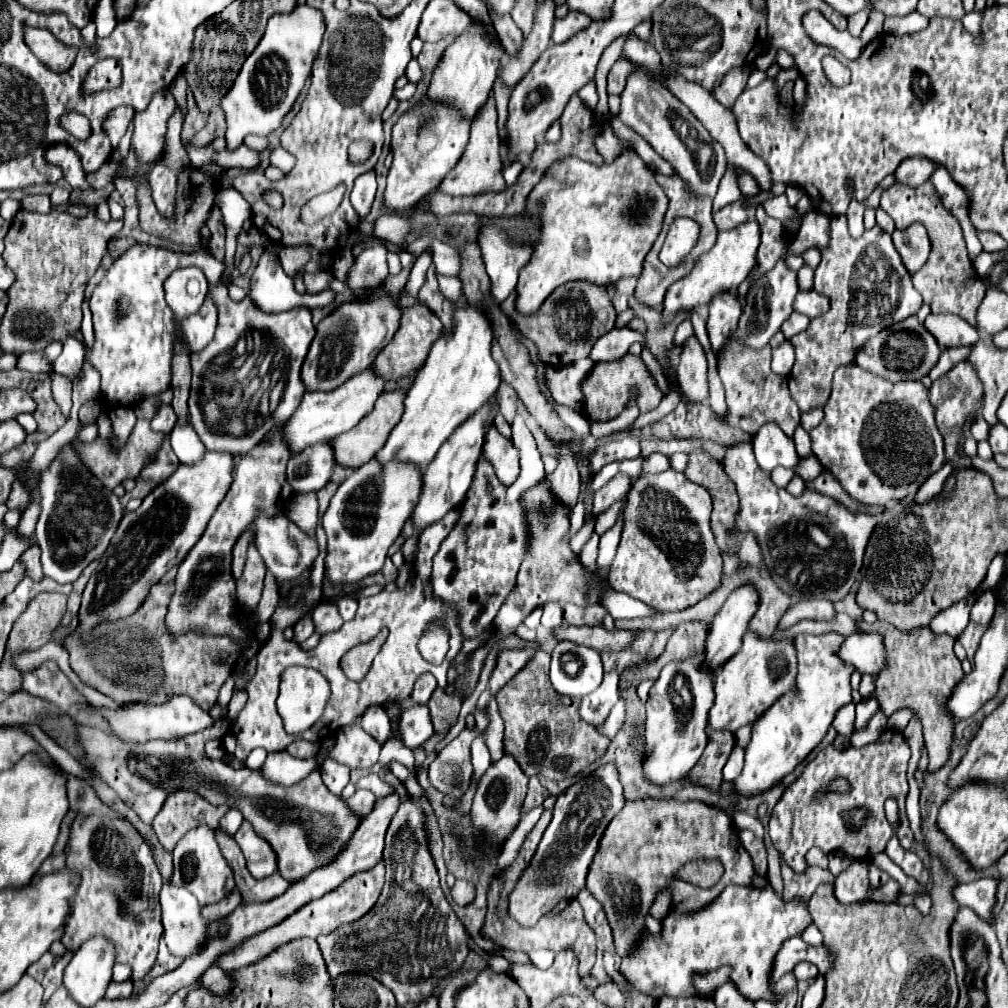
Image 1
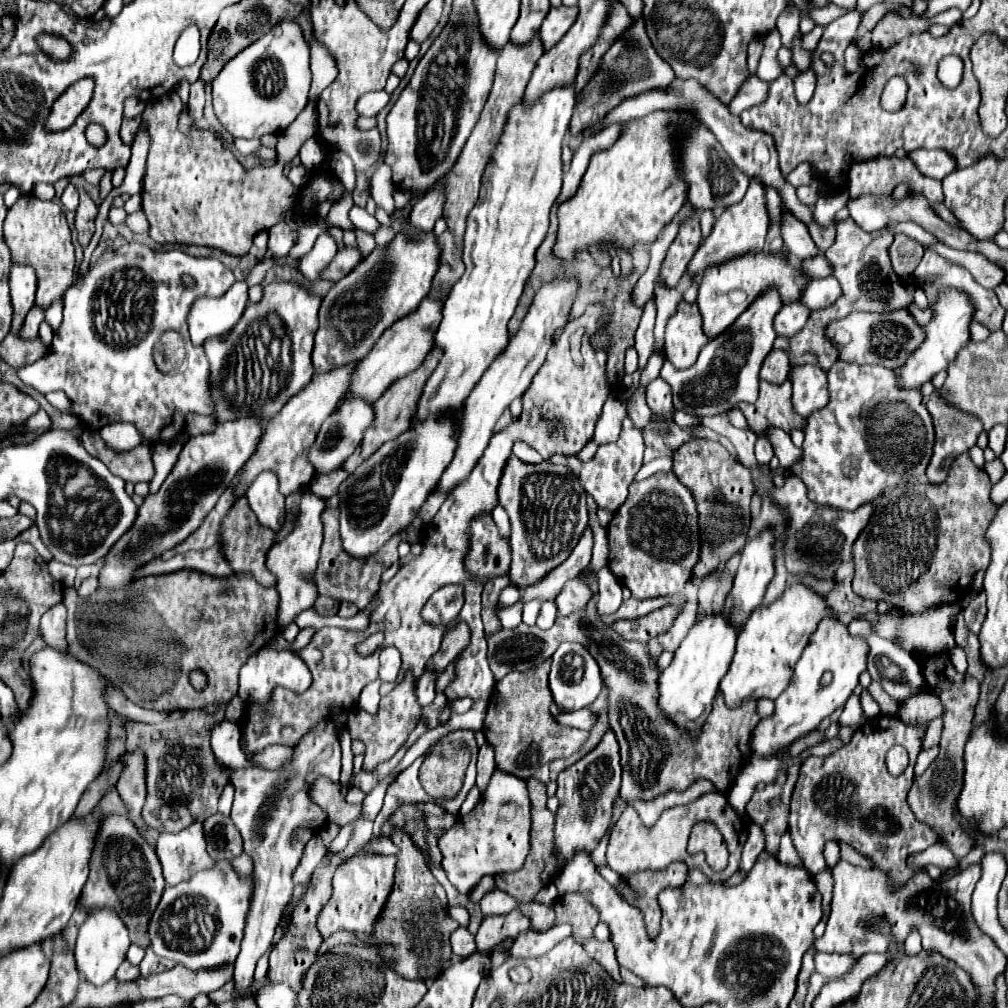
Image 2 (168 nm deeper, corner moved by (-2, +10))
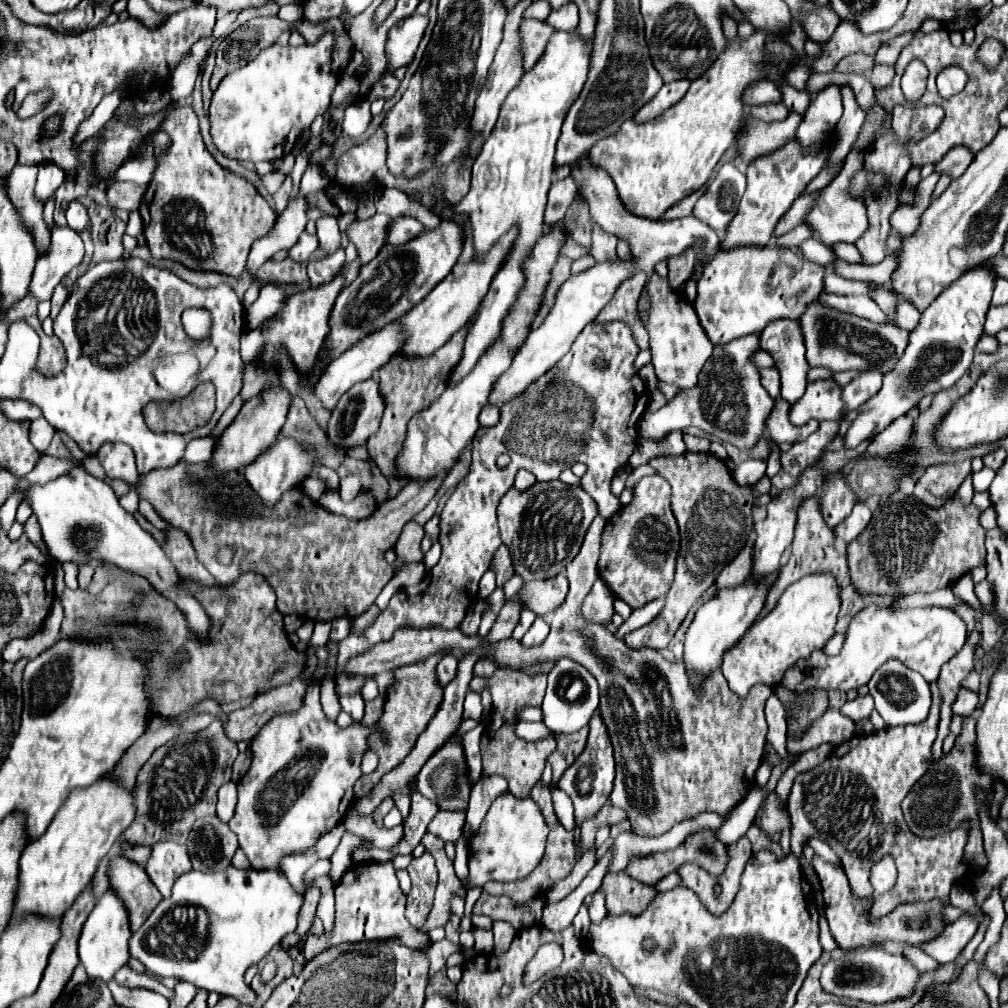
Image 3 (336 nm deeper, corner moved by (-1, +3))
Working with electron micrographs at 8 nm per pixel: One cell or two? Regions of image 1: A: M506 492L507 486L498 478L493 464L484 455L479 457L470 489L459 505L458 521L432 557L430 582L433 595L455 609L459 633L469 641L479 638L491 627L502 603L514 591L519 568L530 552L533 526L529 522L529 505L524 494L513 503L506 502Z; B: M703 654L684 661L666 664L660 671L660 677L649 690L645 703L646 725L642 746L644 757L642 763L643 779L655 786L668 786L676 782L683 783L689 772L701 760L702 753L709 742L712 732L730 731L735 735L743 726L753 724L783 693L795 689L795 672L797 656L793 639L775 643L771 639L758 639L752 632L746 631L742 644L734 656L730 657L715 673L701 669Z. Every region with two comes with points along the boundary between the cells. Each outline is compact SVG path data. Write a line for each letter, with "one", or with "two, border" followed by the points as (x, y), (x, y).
A: one
B: two, border (715, 673), (712, 681), (714, 698), (706, 713), (706, 729), (710, 732)

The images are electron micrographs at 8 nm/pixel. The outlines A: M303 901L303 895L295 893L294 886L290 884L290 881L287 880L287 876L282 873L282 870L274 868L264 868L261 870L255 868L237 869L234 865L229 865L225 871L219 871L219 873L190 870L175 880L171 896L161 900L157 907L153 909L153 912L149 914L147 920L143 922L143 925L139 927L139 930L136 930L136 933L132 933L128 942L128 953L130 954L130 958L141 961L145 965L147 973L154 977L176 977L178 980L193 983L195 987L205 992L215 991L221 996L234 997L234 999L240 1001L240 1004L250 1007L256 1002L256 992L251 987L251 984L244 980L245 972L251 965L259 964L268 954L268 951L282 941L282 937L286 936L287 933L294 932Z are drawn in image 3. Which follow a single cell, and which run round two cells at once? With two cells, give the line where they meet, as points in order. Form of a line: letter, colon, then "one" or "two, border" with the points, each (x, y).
A: one

